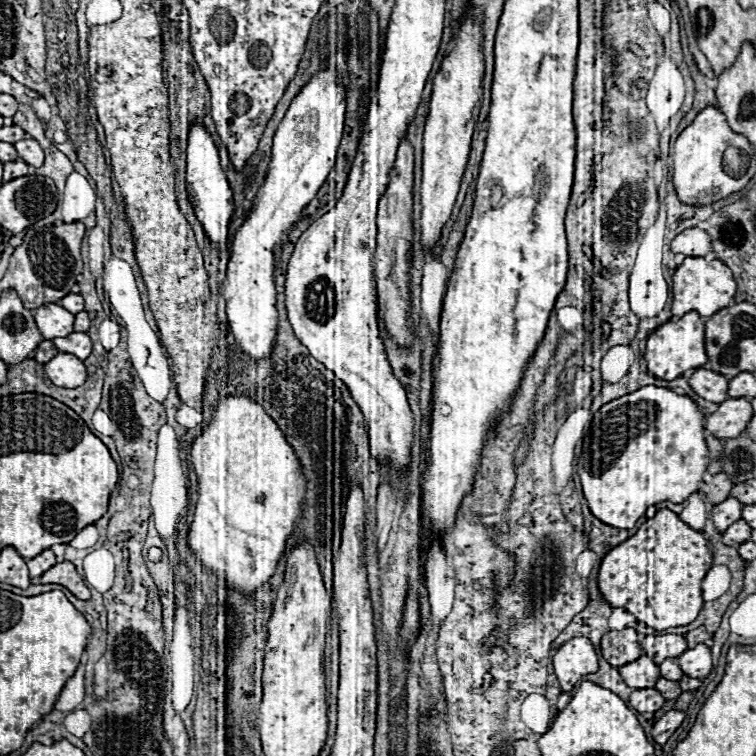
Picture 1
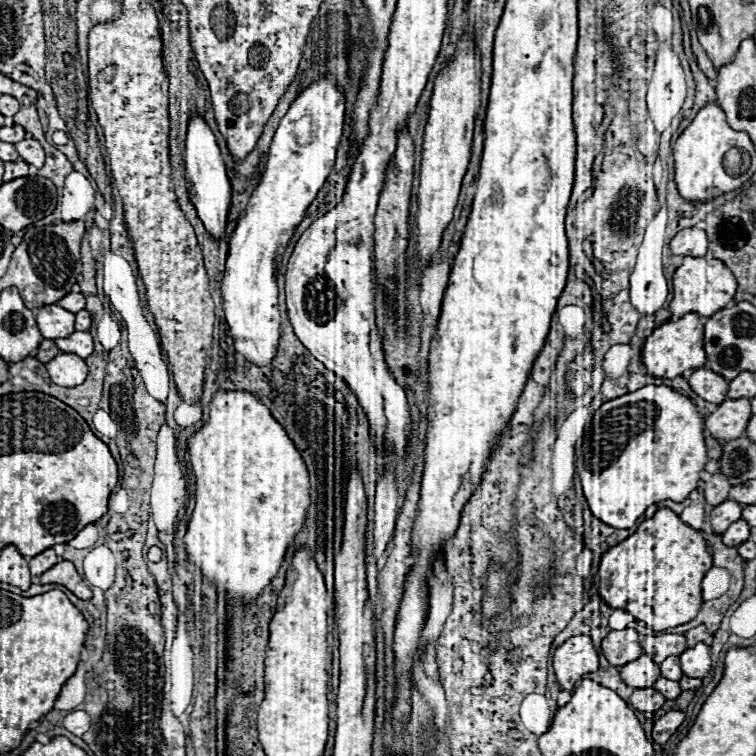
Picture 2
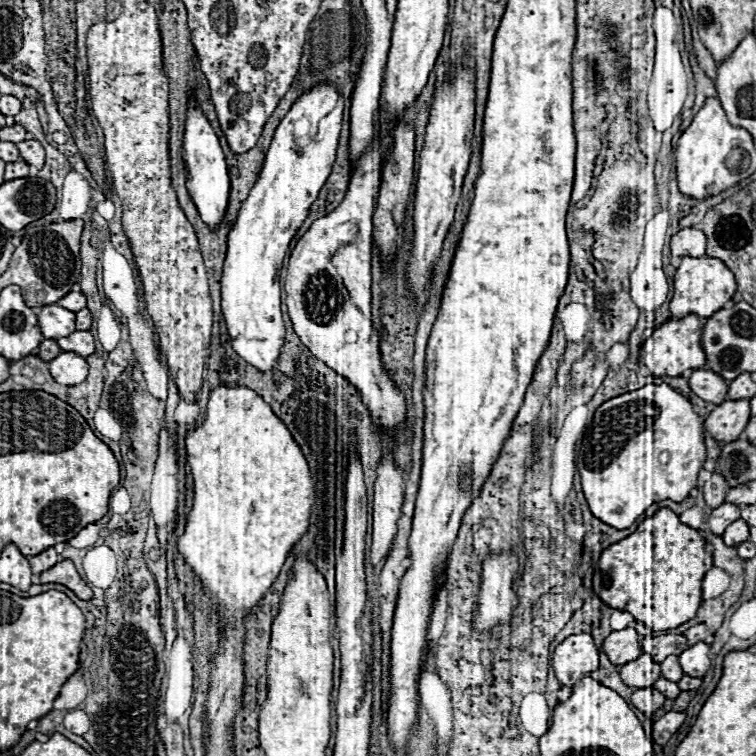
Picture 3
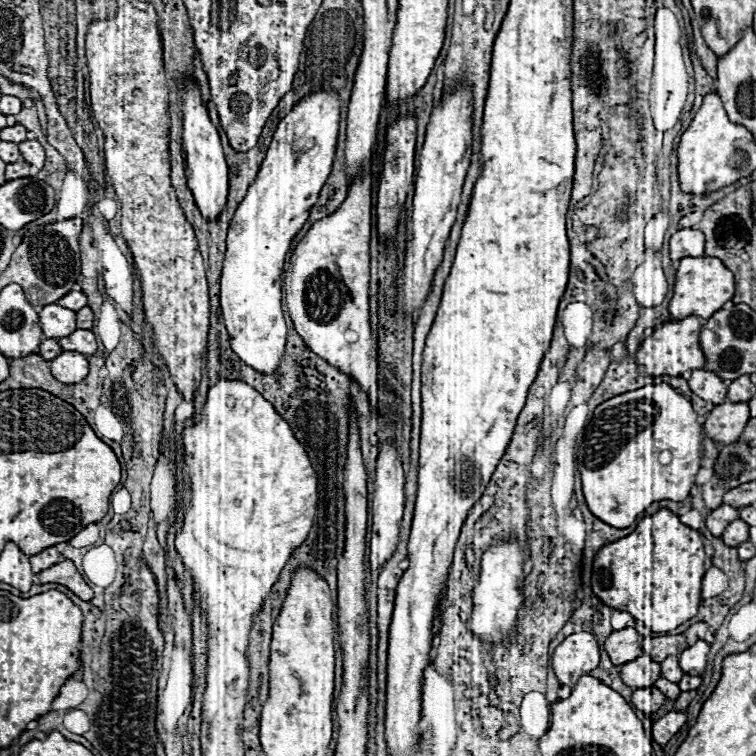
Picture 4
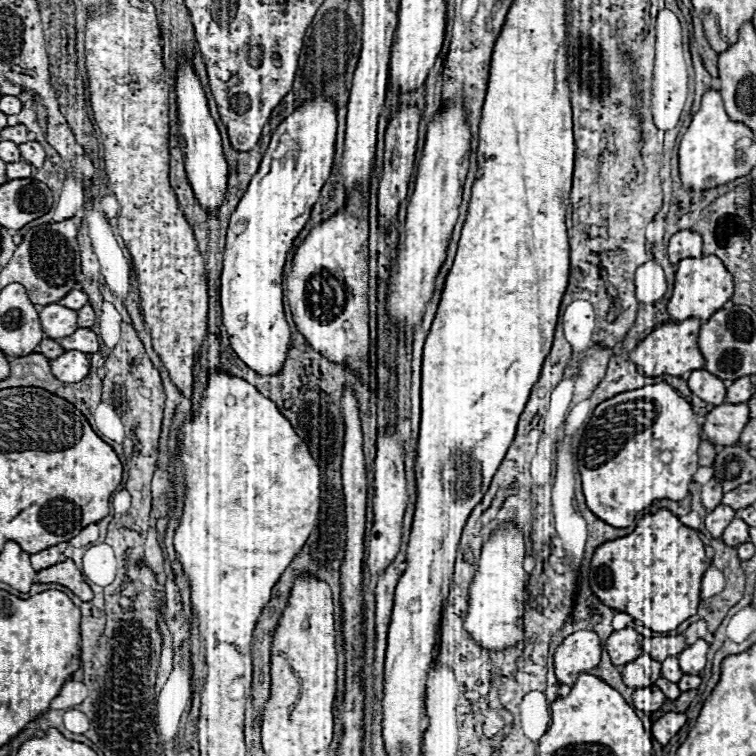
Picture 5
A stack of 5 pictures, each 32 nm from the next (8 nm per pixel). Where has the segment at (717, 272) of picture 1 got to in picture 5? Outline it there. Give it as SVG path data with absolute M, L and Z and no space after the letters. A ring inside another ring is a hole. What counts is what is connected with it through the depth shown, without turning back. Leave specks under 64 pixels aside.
M716 256L684 258L678 262L676 282L674 282L672 298L668 302L668 314L672 316L672 320L688 320L692 316L700 320L708 320L732 298L732 292L734 292L732 274L726 270L720 258Z

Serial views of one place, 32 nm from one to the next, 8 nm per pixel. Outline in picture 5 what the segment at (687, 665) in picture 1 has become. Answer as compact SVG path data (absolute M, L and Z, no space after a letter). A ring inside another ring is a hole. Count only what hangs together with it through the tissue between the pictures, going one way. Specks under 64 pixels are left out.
M696 640L694 644L690 644L684 652L680 652L678 660L680 660L680 668L684 672L696 672L700 674L704 664L706 664L706 652L708 652L708 642L706 640Z

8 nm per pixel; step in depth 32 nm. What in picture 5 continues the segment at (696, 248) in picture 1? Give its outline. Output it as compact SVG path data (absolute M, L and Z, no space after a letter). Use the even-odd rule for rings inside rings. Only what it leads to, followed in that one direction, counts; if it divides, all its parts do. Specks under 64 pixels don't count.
M692 230L676 232L668 242L670 264L678 264L682 258L700 258L702 256L702 236Z

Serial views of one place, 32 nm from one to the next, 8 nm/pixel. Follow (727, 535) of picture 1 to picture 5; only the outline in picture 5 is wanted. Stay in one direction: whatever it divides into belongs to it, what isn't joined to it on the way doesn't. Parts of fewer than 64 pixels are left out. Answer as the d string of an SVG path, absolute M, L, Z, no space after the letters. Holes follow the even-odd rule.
M734 518L728 528L724 530L722 534L722 540L728 544L728 546L740 546L748 540L748 524L744 524L740 518Z

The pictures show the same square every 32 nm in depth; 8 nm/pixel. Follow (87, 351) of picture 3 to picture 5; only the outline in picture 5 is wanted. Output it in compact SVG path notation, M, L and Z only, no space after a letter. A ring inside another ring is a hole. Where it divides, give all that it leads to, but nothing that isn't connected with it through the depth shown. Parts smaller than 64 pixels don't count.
M78 328L74 334L66 336L66 338L60 338L60 344L64 344L64 350L68 348L76 348L80 352L96 352L100 348L98 344L98 334L92 332L90 328Z

